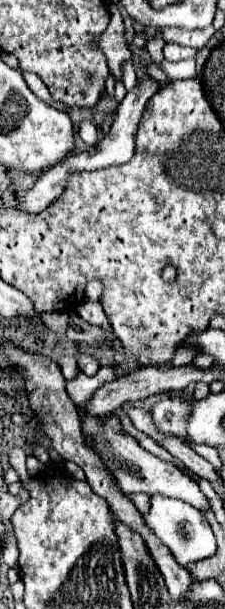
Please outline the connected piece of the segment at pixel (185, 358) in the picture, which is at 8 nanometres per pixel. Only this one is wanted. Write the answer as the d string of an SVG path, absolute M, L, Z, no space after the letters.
M176 349L176 355L172 359L172 367L180 367L180 365L188 365L192 363L196 357L194 357L194 351L182 351L182 349Z

